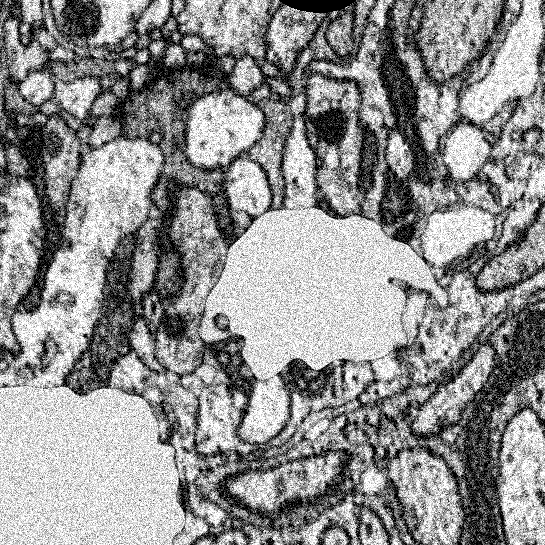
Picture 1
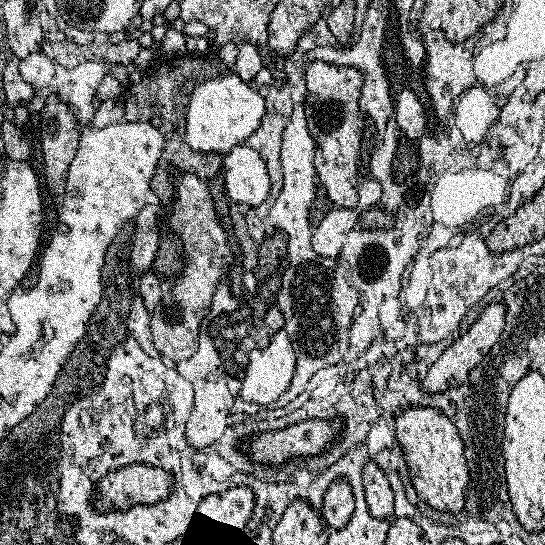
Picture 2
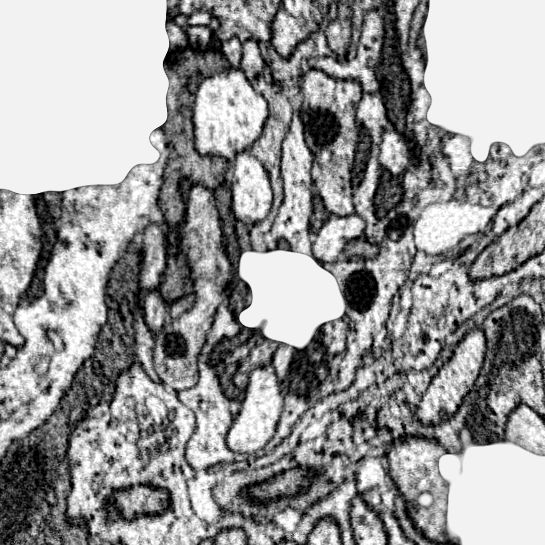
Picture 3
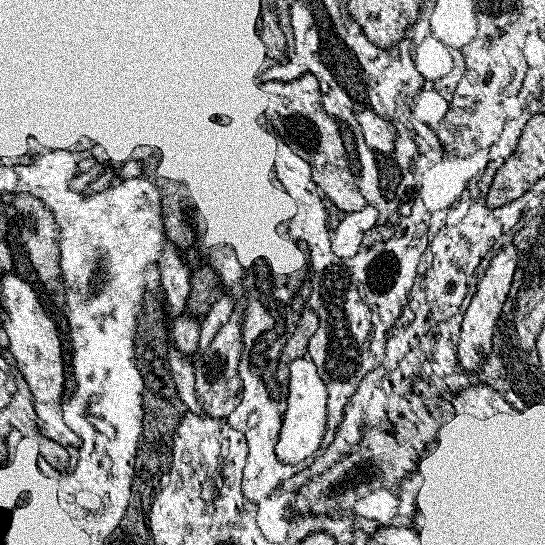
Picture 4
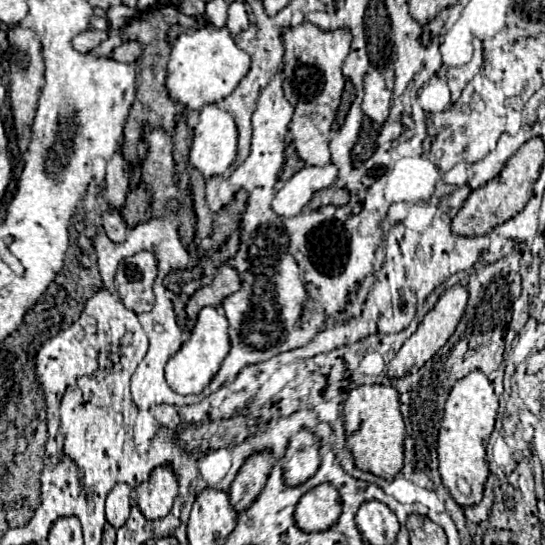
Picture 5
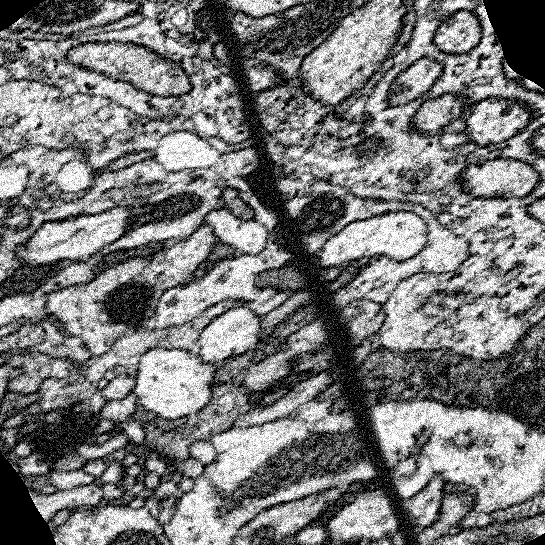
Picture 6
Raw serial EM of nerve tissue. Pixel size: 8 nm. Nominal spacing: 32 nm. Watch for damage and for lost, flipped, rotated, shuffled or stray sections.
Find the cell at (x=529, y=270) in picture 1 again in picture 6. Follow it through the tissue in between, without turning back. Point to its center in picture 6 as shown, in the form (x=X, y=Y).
(x=139, y=64)

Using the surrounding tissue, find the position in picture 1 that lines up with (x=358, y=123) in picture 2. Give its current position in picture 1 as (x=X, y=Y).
(x=358, y=133)

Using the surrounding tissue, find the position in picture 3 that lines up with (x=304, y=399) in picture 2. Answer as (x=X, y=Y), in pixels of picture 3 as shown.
(x=292, y=443)

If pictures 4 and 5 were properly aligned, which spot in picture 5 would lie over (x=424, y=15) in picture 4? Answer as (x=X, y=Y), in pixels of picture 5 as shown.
(x=464, y=0)

